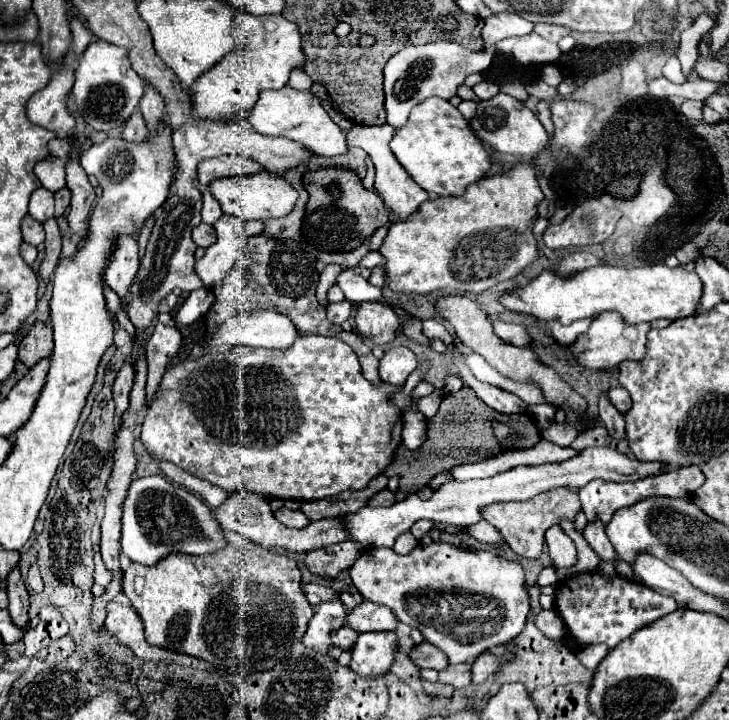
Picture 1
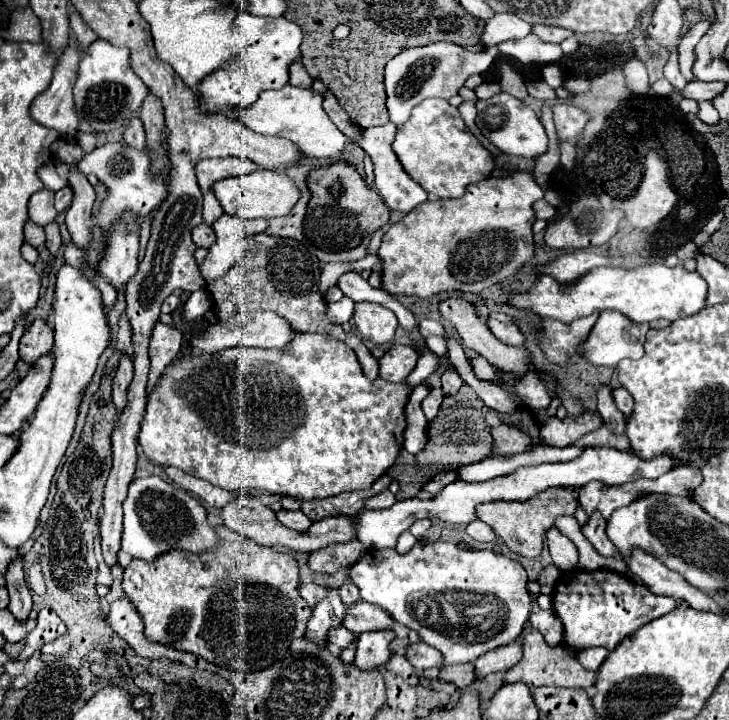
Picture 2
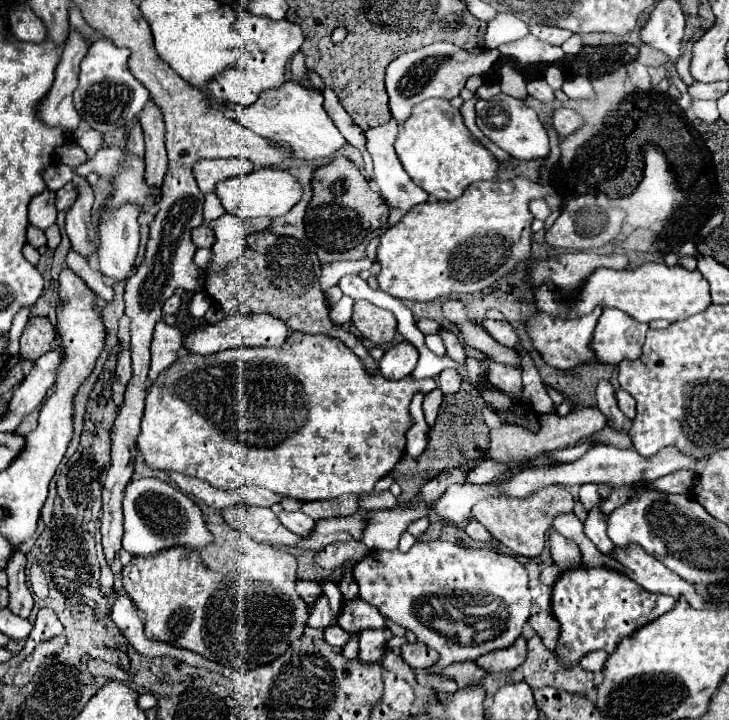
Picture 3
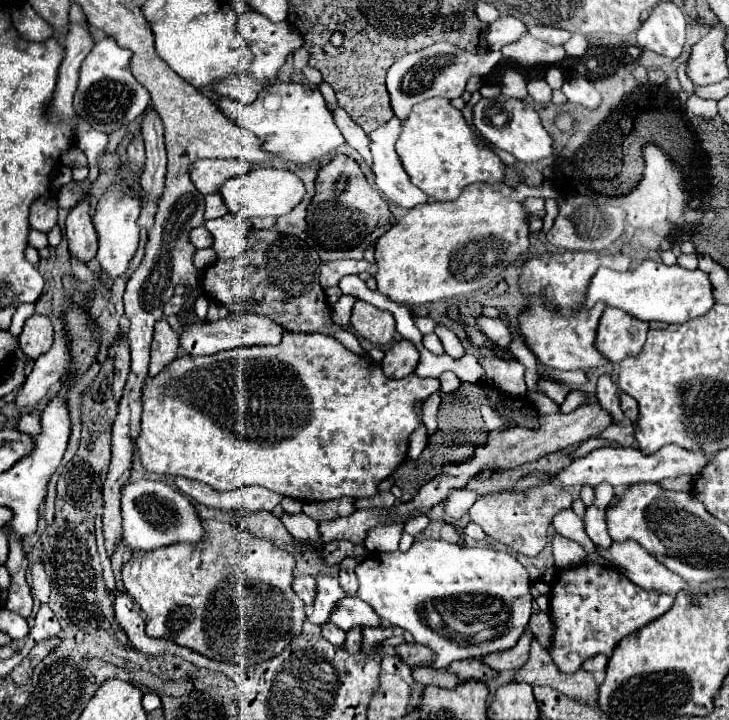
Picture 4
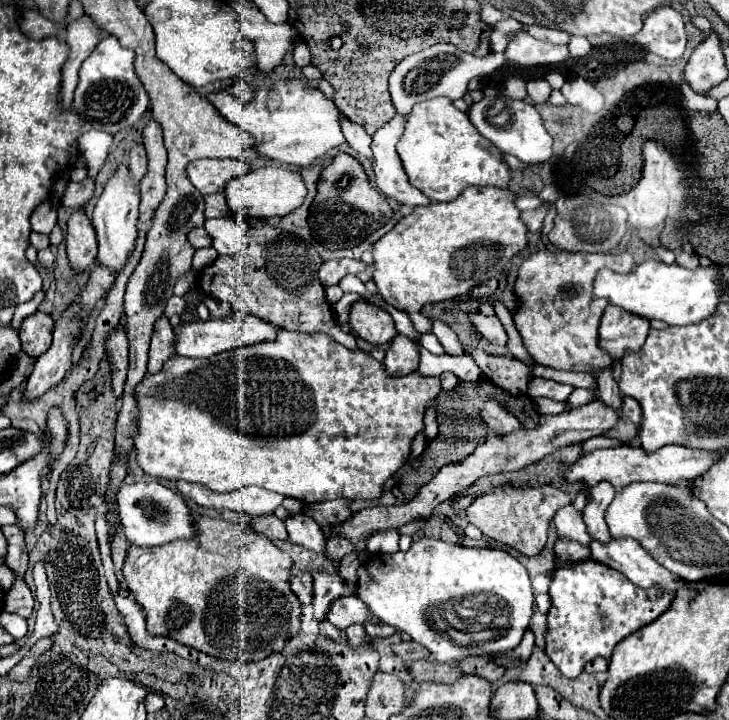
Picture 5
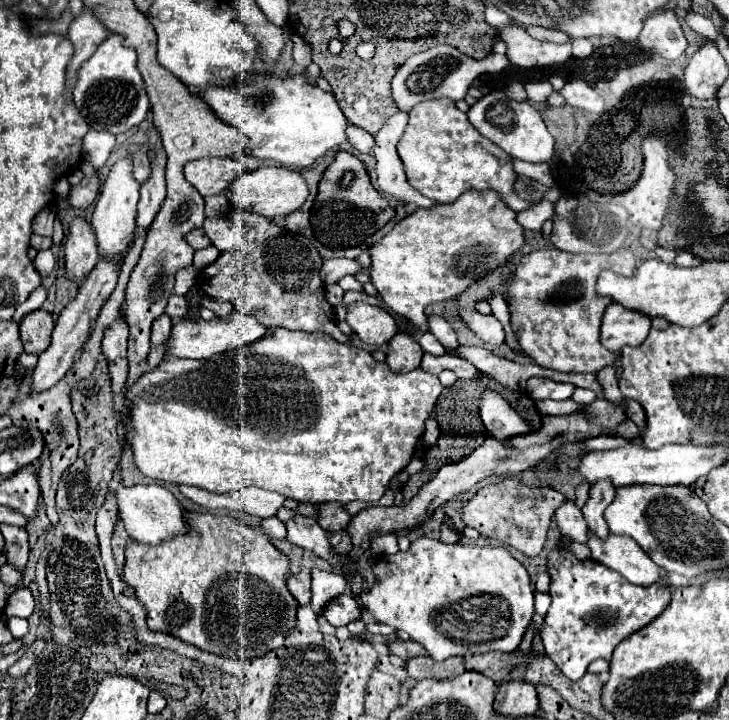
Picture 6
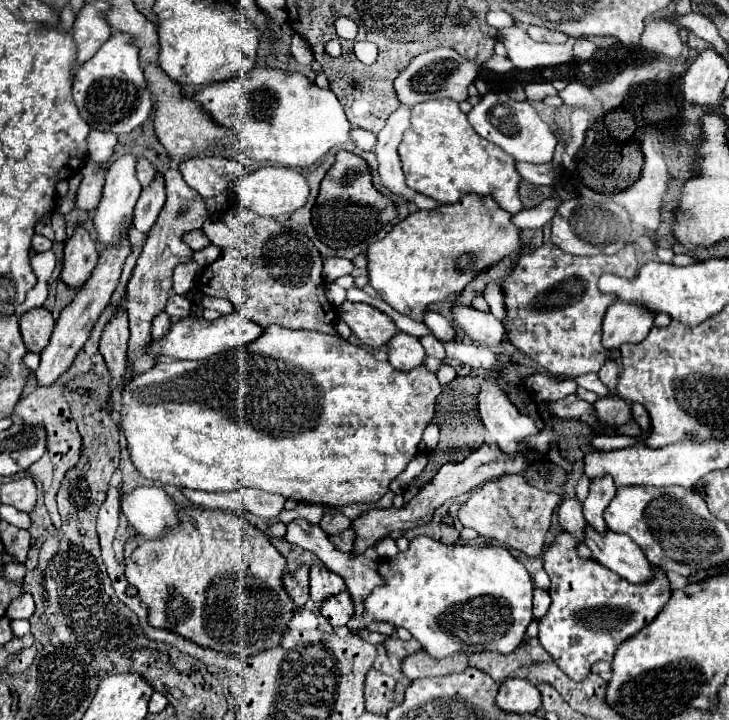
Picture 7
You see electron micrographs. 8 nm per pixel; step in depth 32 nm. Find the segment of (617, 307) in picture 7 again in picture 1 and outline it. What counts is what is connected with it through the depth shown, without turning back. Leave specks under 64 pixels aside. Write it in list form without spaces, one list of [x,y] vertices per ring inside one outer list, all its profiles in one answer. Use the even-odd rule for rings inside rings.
[[[602,312],[590,326],[590,330],[572,344],[572,354],[584,366],[590,368],[616,368],[622,360],[640,360],[646,352],[646,334],[650,324],[626,324],[624,318],[616,312]]]

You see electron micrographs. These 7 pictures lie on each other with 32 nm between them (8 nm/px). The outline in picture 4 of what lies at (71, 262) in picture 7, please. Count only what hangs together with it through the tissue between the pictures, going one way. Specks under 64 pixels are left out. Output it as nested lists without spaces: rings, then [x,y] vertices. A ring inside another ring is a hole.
[[[88,198],[78,204],[78,208],[68,214],[66,220],[66,238],[68,238],[68,252],[82,264],[88,264],[98,250],[96,230],[92,226],[92,218],[88,214]]]

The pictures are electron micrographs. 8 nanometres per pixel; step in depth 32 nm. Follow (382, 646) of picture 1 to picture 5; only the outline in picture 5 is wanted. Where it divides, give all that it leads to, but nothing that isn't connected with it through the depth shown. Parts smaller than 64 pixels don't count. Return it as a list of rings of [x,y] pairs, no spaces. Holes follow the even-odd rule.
[[[366,624],[366,636],[368,640],[374,640],[374,638],[386,638],[386,636],[392,636],[396,630],[394,628],[388,628],[384,624]]]

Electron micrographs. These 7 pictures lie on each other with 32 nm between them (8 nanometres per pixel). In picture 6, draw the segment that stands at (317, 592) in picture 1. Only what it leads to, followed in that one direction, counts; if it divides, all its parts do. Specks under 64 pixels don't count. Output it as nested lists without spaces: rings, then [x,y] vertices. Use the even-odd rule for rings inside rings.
[[[300,570],[298,574],[290,574],[286,584],[290,594],[296,598],[300,606],[310,602],[310,570]]]

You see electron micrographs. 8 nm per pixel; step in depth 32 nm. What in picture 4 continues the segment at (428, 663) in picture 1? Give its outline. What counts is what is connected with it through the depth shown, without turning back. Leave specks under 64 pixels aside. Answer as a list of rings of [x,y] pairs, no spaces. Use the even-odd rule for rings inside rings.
[[[404,642],[400,646],[394,648],[396,654],[408,664],[408,666],[416,666],[416,664],[430,664],[432,662],[432,650],[424,648],[416,642]]]

